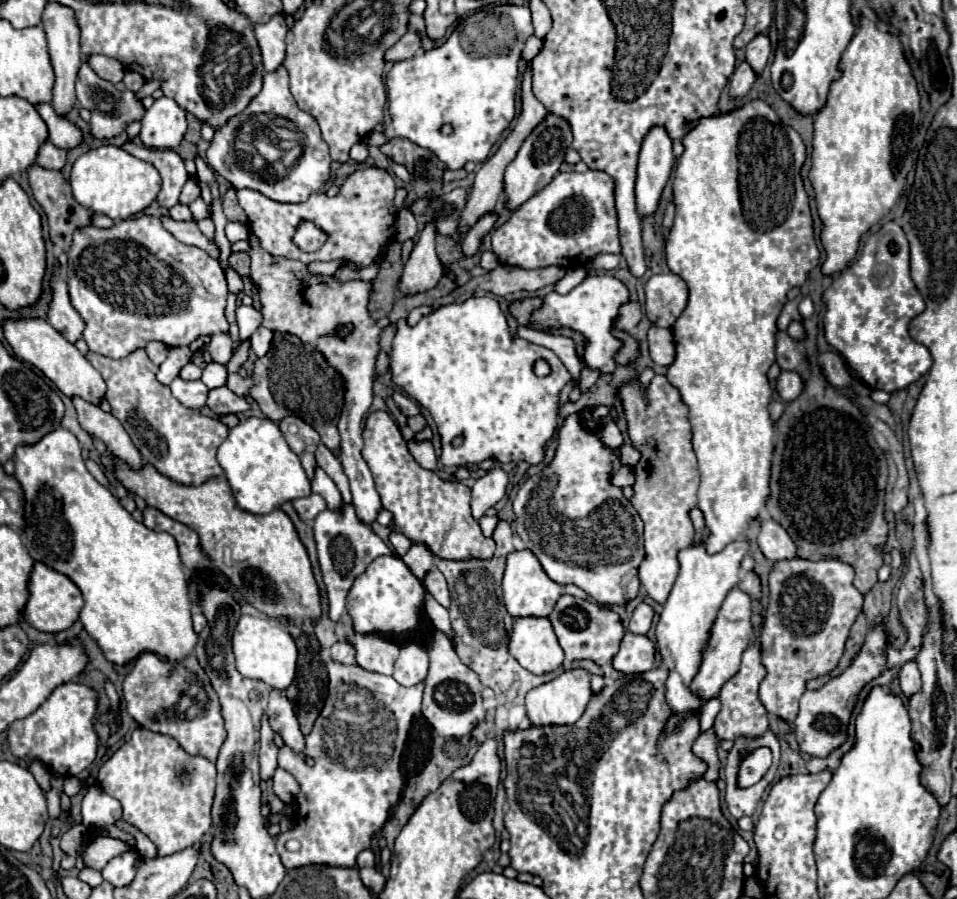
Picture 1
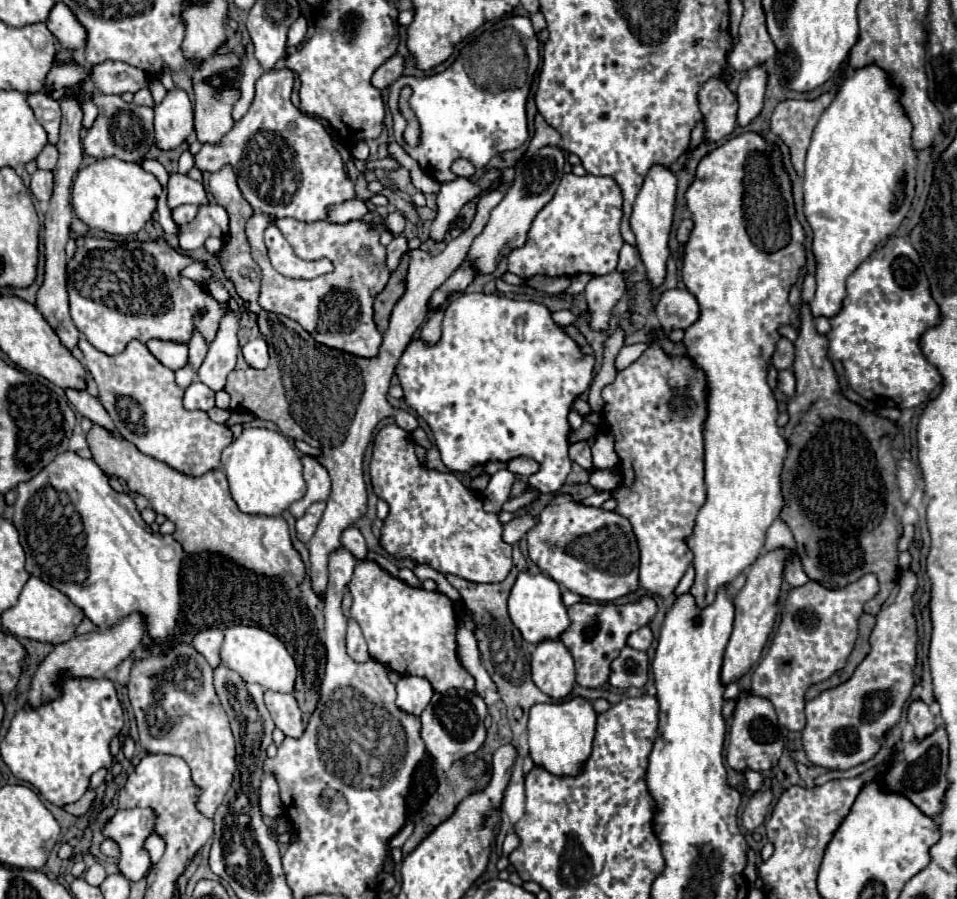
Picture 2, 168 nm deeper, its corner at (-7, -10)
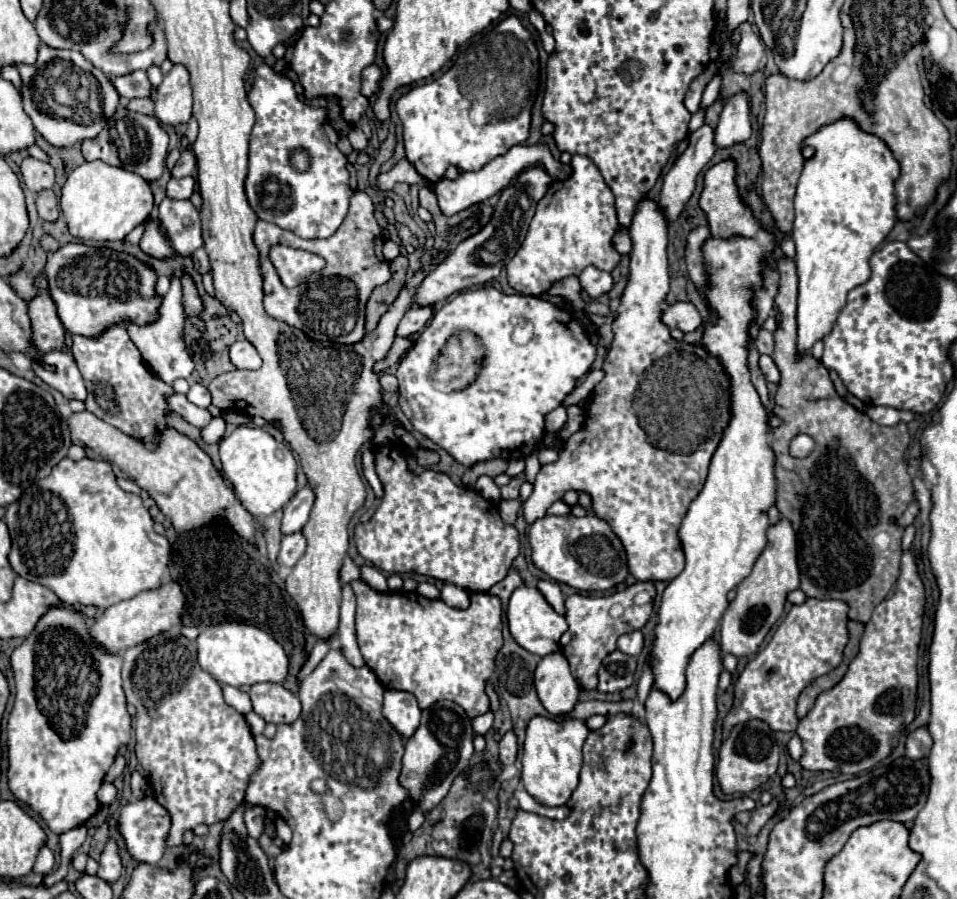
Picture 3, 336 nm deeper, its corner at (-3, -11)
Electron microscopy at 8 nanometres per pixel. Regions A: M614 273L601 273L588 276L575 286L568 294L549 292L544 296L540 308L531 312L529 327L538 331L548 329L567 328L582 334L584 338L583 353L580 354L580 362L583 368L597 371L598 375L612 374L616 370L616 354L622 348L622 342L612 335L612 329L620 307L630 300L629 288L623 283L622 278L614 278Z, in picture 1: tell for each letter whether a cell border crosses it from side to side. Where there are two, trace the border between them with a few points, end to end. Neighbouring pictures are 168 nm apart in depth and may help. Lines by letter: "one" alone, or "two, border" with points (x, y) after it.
A: one

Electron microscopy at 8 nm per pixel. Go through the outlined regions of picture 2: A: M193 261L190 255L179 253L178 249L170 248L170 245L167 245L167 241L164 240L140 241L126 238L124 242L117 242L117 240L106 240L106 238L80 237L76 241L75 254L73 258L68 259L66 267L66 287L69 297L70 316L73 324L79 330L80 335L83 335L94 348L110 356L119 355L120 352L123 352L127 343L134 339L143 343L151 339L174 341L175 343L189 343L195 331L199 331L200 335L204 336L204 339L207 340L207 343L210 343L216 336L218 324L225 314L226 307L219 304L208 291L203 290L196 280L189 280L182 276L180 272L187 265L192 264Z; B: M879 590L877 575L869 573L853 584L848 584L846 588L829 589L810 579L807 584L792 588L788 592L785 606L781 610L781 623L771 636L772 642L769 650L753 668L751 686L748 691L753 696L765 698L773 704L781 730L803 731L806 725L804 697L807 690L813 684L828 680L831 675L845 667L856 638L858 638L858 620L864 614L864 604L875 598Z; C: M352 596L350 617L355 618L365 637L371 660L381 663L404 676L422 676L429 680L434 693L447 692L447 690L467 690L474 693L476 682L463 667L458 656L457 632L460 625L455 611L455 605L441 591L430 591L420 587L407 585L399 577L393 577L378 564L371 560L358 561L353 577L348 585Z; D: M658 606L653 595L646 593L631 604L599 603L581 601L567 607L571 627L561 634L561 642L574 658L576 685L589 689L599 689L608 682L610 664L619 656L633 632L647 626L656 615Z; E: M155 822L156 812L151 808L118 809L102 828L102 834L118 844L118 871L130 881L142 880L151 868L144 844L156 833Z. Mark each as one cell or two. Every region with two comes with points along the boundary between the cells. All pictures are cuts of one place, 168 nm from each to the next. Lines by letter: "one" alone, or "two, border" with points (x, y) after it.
A: one
B: one
C: one
D: one
E: one

